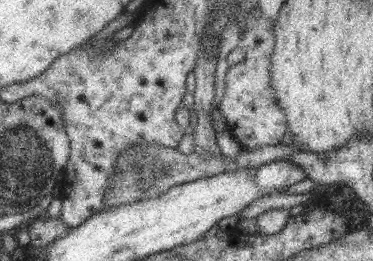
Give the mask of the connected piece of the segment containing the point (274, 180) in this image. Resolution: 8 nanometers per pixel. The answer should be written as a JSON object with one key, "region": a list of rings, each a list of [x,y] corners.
{"region":[[[276,160],[256,169],[255,182],[266,191],[283,192],[288,186],[308,178],[307,173],[293,161]]]}

